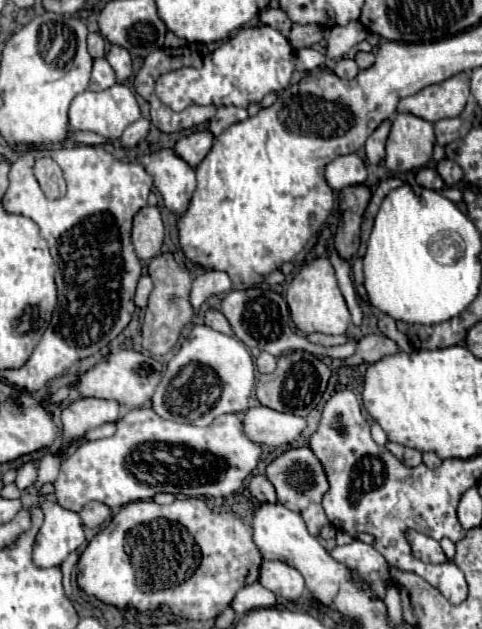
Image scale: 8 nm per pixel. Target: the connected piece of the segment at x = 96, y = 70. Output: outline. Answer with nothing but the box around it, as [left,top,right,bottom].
[91,57,117,91]

